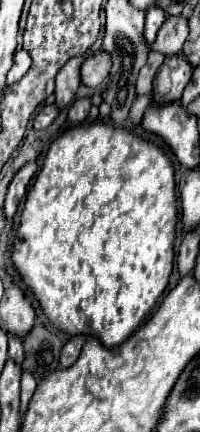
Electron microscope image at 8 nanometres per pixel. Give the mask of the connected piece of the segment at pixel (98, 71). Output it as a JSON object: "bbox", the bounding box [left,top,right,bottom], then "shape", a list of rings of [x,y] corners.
{"bbox":[80,50,112,88],"shape":[[[100,50],[94,56],[84,60],[84,64],[80,68],[82,82],[90,88],[96,88],[110,76],[110,68],[112,68],[112,56],[108,56],[108,52]]]}

